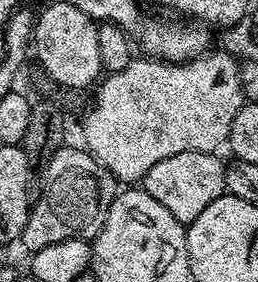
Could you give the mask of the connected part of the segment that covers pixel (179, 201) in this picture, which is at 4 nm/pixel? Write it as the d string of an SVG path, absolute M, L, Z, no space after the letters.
M186 151L182 155L170 155L170 159L162 159L162 163L154 163L150 171L146 171L142 188L162 203L174 218L185 227L191 225L214 199L225 196L226 165L219 161L216 153L199 153Z

